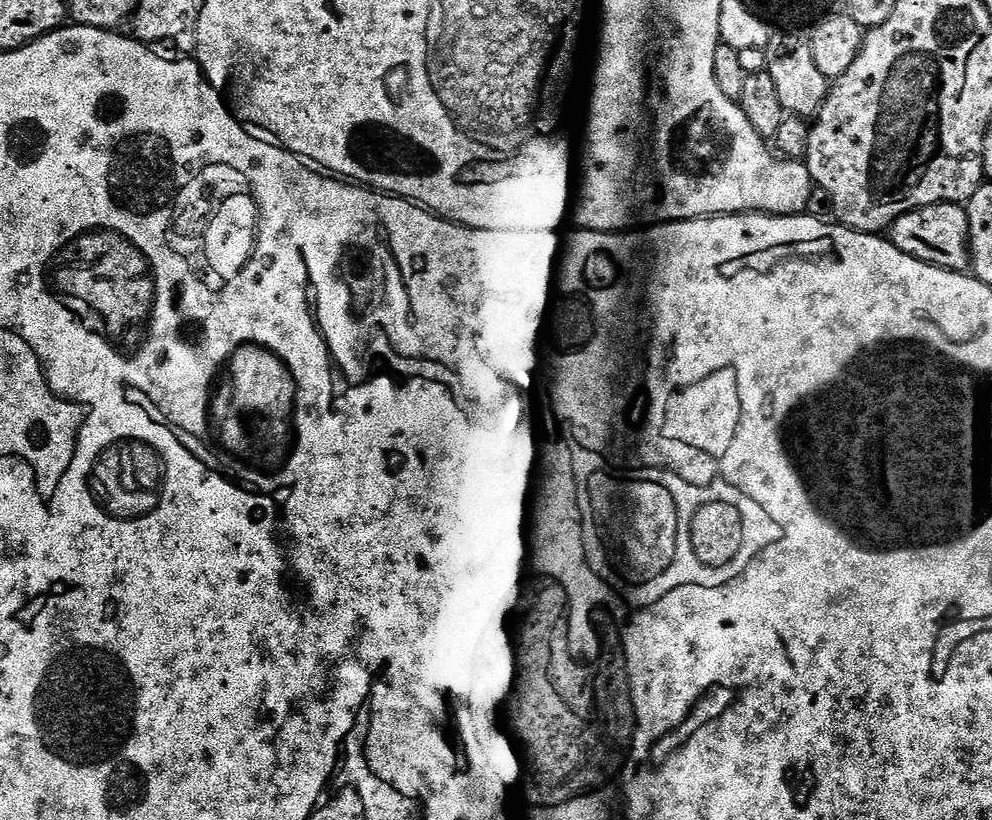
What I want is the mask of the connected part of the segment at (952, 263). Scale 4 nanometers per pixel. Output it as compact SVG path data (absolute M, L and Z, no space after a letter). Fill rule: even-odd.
M963 203L931 204L925 208L911 209L910 212L895 220L890 229L891 242L894 246L898 246L898 250L911 251L914 258L927 264L963 273L967 273L970 268L969 234L968 209ZM910 224L920 224L914 232L916 236L912 240L914 246L910 245Z

